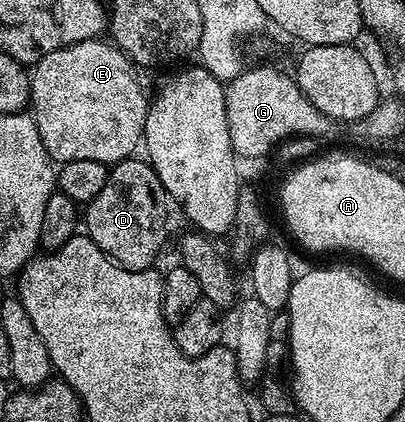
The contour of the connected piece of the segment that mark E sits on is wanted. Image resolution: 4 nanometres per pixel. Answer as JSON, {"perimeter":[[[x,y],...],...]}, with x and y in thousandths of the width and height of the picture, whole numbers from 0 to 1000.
{"perimeter":[[[205,95],[79,149],[77,268],[106,322],[106,351],[148,389],[175,379],[301,384],[341,363],[358,325],[370,235],[338,187],[341,159],[269,95]]]}

